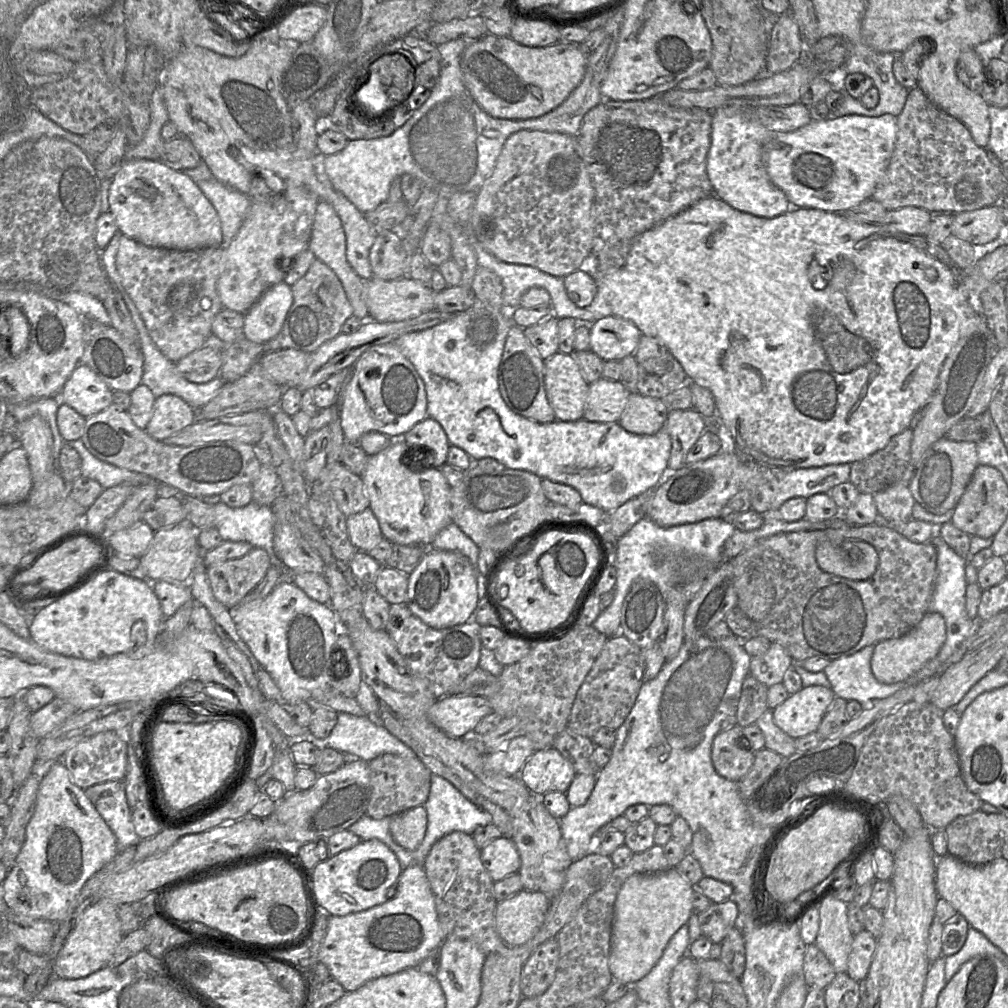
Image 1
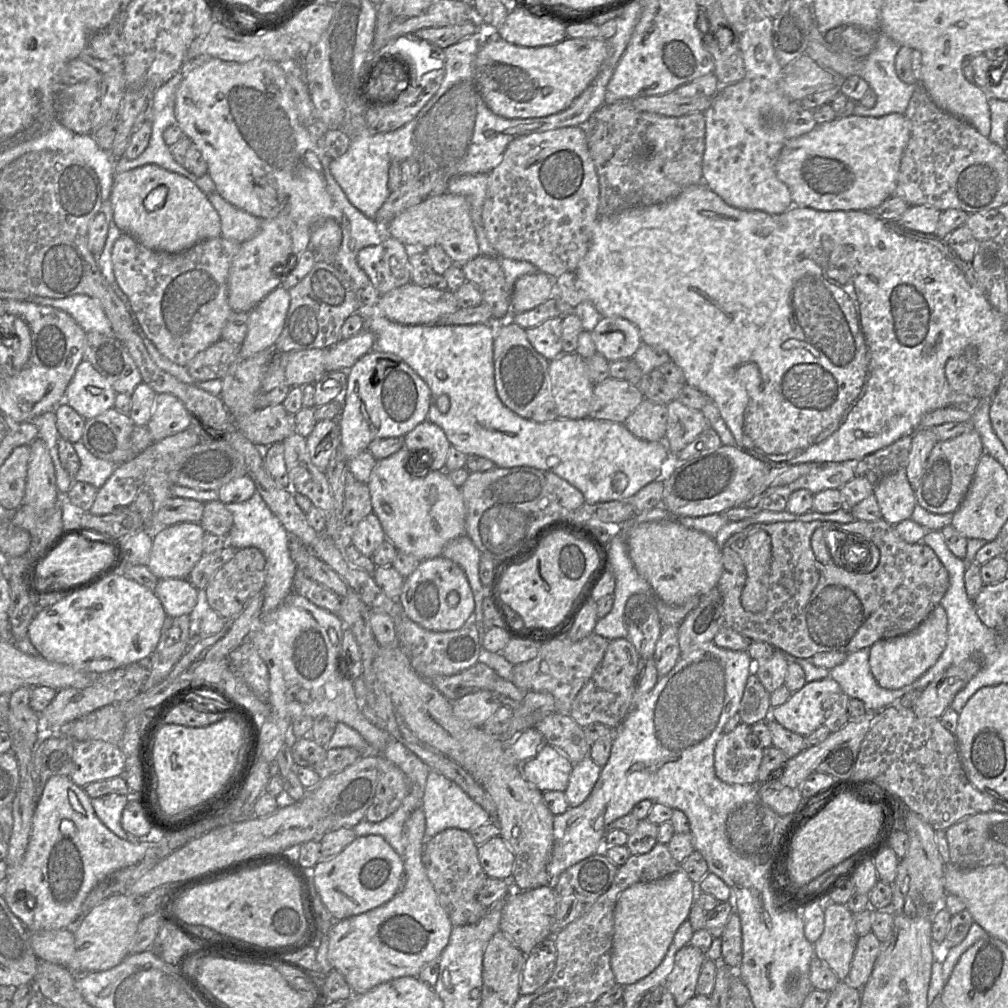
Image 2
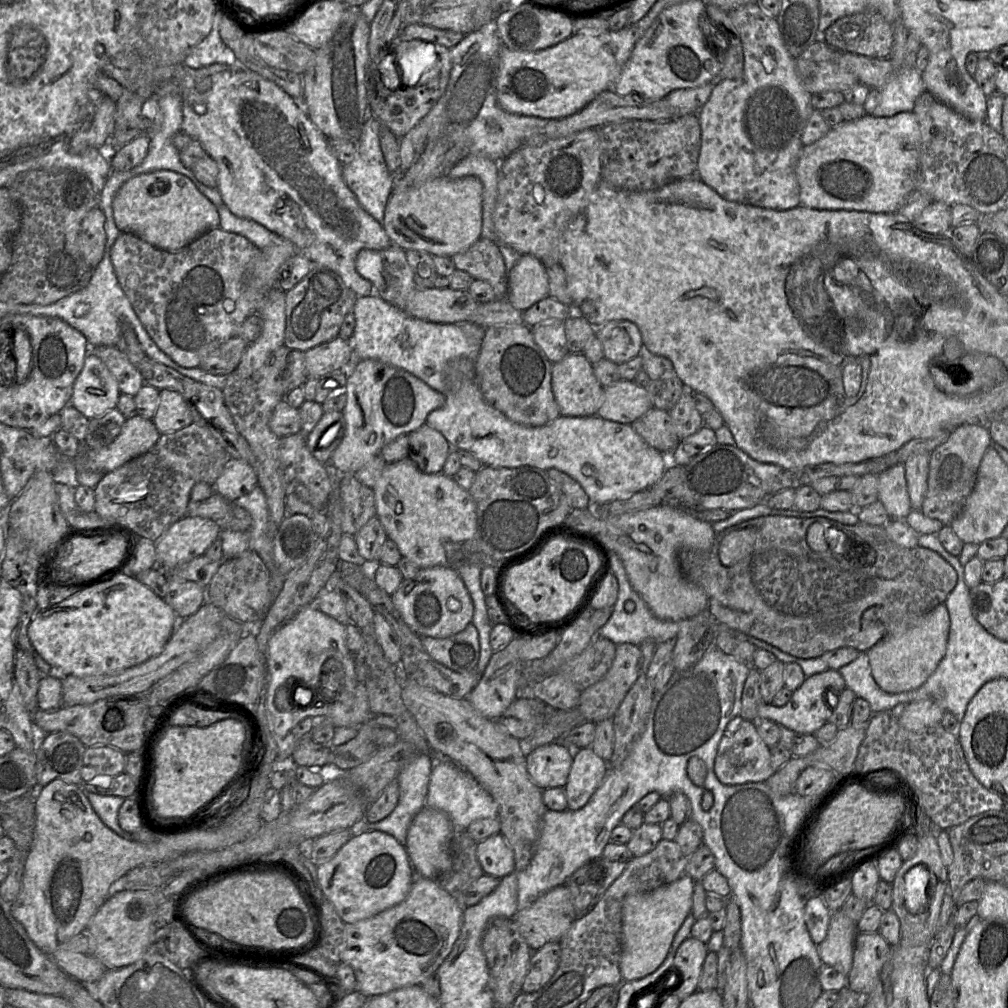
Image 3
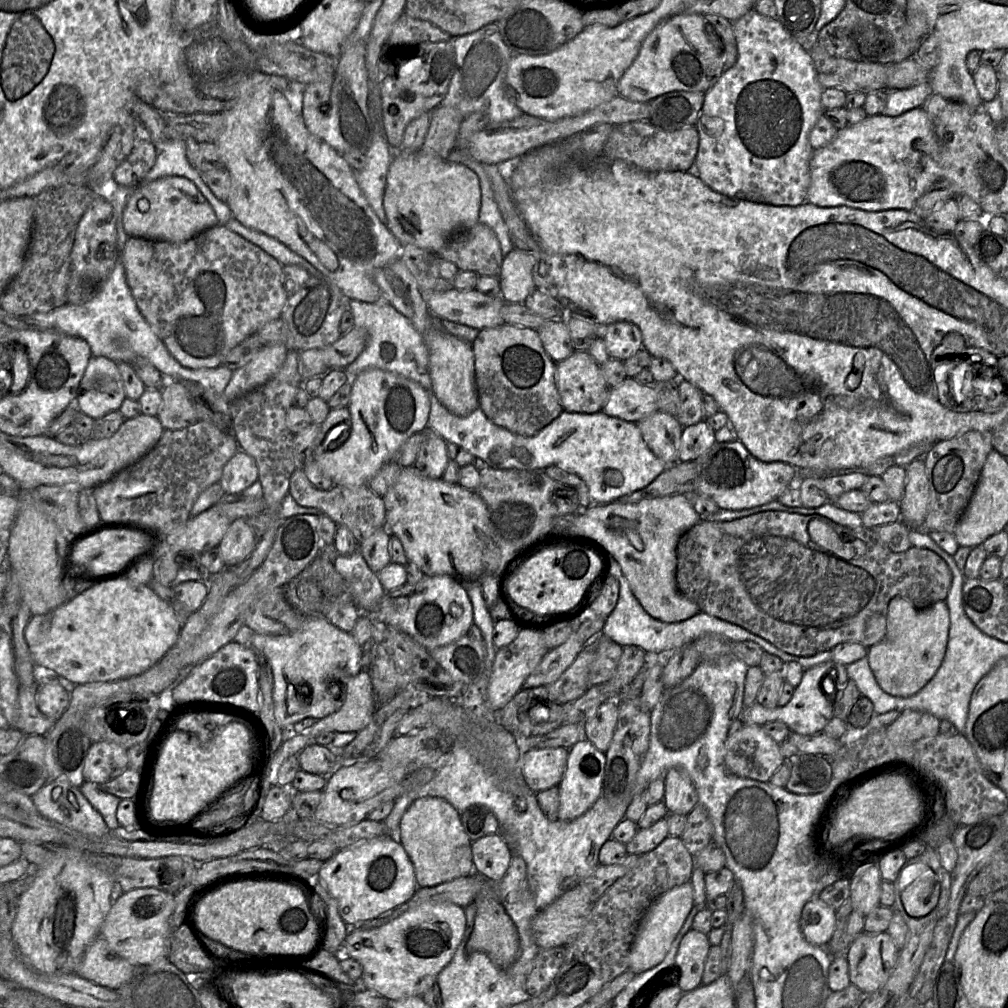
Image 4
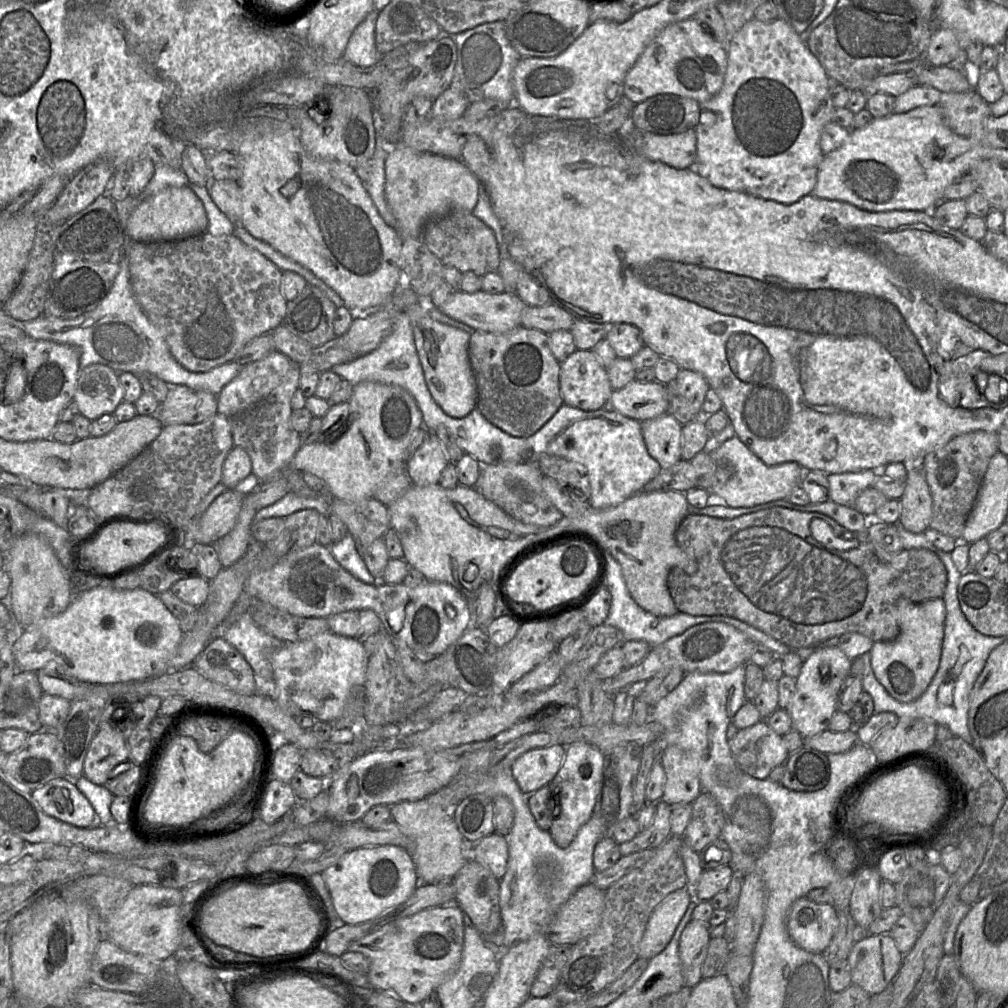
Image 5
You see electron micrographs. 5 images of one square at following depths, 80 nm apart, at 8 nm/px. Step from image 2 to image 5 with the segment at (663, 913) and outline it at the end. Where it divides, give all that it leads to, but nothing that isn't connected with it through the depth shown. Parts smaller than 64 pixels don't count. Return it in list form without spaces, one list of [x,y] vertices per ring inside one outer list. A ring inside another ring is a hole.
[[[682,888],[657,905],[641,940],[639,957],[650,961],[667,947],[690,902],[688,889]]]

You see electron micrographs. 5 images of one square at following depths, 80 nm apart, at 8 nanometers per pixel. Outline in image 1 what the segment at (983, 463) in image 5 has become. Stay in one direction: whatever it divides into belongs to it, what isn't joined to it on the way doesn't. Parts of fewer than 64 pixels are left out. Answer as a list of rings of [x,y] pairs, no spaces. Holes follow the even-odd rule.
[[[946,436],[933,443],[915,465],[908,487],[915,499],[928,512],[941,515],[954,509],[978,466],[976,443],[954,441]]]

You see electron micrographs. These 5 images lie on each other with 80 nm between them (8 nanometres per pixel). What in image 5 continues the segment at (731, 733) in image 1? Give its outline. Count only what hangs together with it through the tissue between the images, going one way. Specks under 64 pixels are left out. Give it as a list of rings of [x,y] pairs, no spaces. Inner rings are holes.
[[[765,720],[741,729],[729,740],[737,767],[744,773],[758,778],[768,778],[770,772],[790,755],[783,736],[778,735]]]

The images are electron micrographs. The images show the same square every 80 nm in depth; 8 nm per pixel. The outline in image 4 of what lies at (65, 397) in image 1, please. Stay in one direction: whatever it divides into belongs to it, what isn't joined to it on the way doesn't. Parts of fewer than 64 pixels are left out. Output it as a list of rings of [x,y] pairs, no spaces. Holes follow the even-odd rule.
[[[91,356],[79,383],[77,409],[97,419],[118,411],[125,398],[117,363],[106,357]]]

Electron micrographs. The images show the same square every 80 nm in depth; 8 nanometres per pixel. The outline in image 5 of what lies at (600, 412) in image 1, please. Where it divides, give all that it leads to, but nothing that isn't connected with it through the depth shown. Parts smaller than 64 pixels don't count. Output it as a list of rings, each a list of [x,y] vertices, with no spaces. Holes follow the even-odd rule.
[[[635,379],[620,390],[613,390],[609,406],[620,414],[644,422],[664,415],[668,408],[668,399],[665,385],[654,381],[649,383],[640,383]]]

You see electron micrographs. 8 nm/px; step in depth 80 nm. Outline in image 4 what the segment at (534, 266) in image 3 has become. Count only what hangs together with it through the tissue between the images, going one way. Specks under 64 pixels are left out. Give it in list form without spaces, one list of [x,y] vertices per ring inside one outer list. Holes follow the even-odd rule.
[[[514,248],[503,258],[500,273],[501,297],[505,302],[524,304],[537,288],[533,280],[534,258]]]

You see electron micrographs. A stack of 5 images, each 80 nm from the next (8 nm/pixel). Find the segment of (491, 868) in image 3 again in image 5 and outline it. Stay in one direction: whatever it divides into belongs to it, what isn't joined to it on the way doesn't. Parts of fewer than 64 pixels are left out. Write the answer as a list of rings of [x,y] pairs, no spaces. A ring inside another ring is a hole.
[[[495,831],[483,837],[474,844],[472,859],[486,867],[497,880],[500,880],[507,869],[507,836]]]

